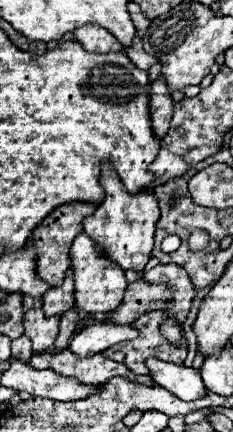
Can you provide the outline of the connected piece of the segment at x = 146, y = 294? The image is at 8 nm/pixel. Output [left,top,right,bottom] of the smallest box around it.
[104,279,172,325]

